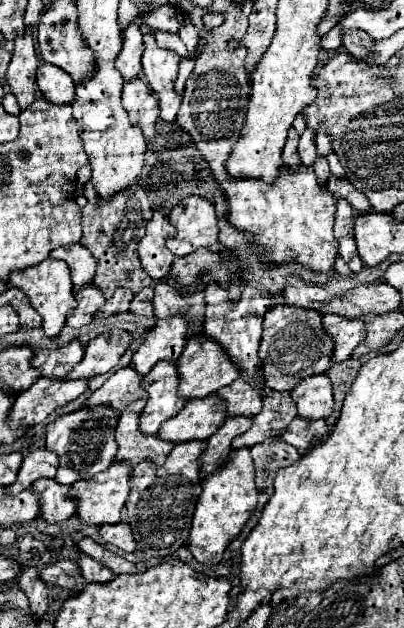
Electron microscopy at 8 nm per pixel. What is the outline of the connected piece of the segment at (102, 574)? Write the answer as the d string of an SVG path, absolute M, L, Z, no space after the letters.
M81 554L77 564L79 564L79 570L81 570L81 574L83 574L83 578L87 582L107 582L107 580L111 580L115 576L107 566L103 566L101 562L93 560L87 554Z

